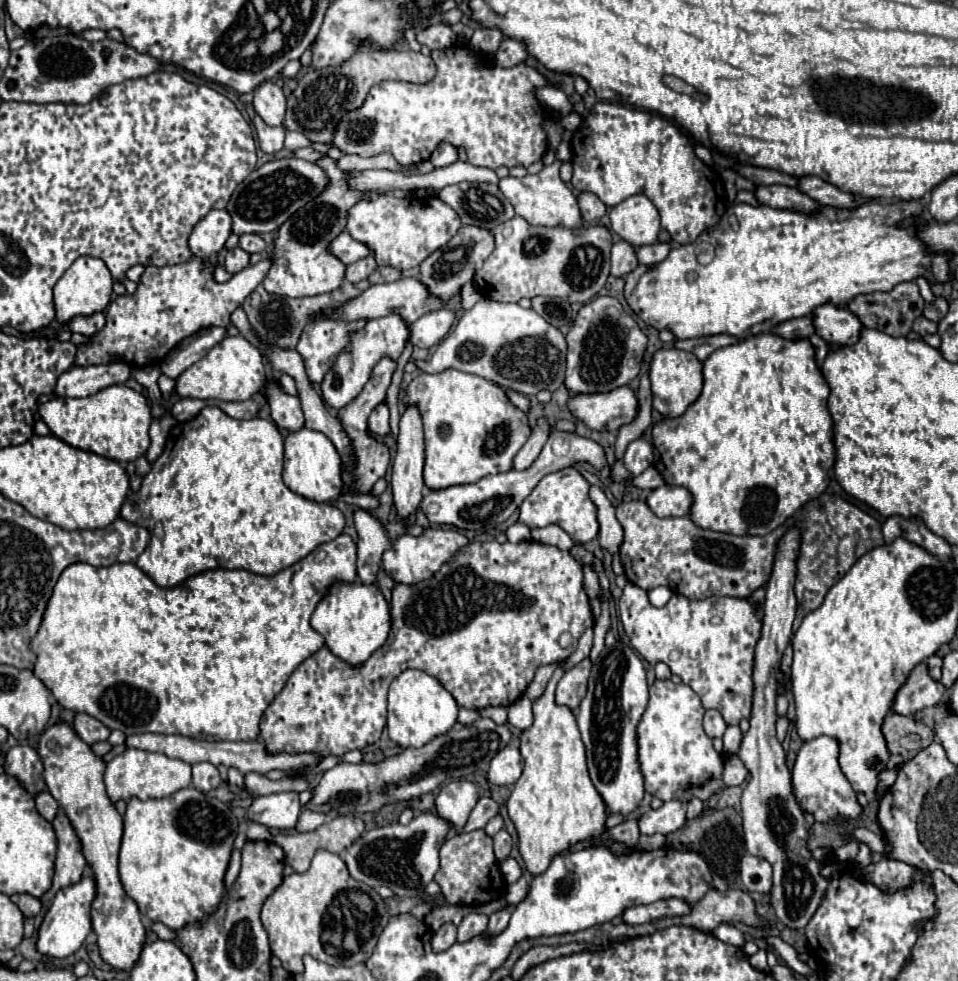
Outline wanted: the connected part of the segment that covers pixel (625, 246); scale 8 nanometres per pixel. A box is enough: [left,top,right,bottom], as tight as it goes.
[611,241,639,277]

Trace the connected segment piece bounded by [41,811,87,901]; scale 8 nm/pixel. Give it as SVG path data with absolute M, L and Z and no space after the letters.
M59 811L59 815L55 817L53 829L57 835L55 877L53 877L53 887L43 895L41 901L53 899L61 887L77 883L81 879L81 875L85 873L85 867L87 867L87 859L83 855L79 837L77 837L71 821L67 819L67 815L63 811Z

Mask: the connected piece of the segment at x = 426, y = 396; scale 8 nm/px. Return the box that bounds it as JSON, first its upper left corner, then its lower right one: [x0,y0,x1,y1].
[403,369,531,489]

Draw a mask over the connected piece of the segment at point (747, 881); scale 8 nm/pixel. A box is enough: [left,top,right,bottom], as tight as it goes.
[741,855,771,893]

